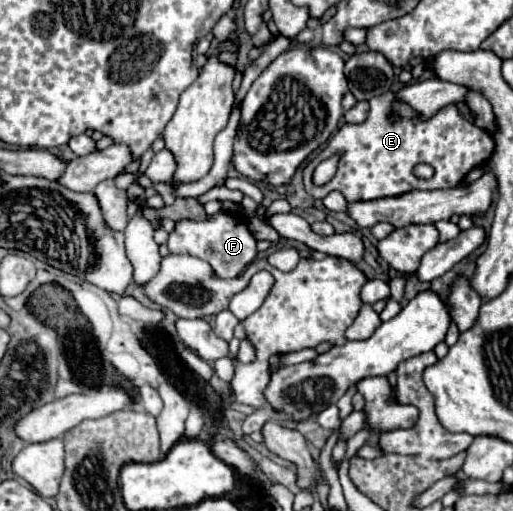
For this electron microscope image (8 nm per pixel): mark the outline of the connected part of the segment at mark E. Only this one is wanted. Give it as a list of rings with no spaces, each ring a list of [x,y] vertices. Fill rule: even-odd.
[[[393,92],[375,96],[375,100],[369,100],[369,104],[371,110],[367,120],[361,124],[345,124],[343,128],[339,128],[329,140],[327,148],[303,170],[305,190],[313,198],[325,198],[329,192],[339,190],[347,198],[347,202],[367,202],[387,196],[401,196],[411,190],[457,188],[465,174],[469,174],[473,168],[483,166],[495,150],[495,140],[491,144],[493,136],[487,130],[477,128],[473,122],[465,120],[455,104],[441,108],[427,120],[415,114],[415,128],[409,128],[413,124],[413,110],[407,104],[399,102]],[[339,150],[343,150],[345,154],[337,164],[335,176],[323,186],[313,184],[313,172],[317,164],[321,164],[325,158],[331,158]],[[417,164],[433,166],[435,176],[431,180],[417,178],[413,174],[413,168]]]

